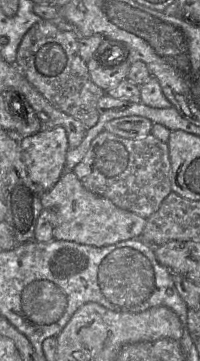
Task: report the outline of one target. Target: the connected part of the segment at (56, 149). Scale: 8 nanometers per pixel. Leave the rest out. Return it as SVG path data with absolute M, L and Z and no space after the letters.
M62 127L43 128L36 134L20 138L19 144L29 178L43 191L52 189L66 170L66 157L70 147L65 129Z

